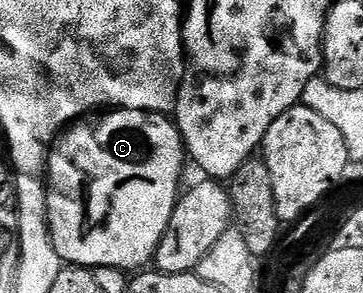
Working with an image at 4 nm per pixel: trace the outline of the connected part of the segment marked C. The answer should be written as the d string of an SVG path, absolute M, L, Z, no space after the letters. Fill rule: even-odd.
M114 109L68 126L49 150L45 191L49 234L62 262L92 270L99 267L144 270L154 260L160 240L173 218L183 189L181 172L185 165L185 144L176 120L168 116L145 113L141 109Z

